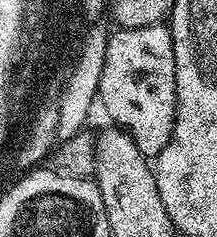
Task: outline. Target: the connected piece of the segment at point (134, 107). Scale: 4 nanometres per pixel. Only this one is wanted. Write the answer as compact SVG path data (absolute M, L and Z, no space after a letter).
M159 24L144 28L118 28L109 35L107 51L104 52L103 74L100 76L97 97L100 104L106 109L115 127L121 128L130 134L140 148L140 152L153 160L168 144L172 136L172 128L176 120L176 56L172 52L172 36L169 25Z

